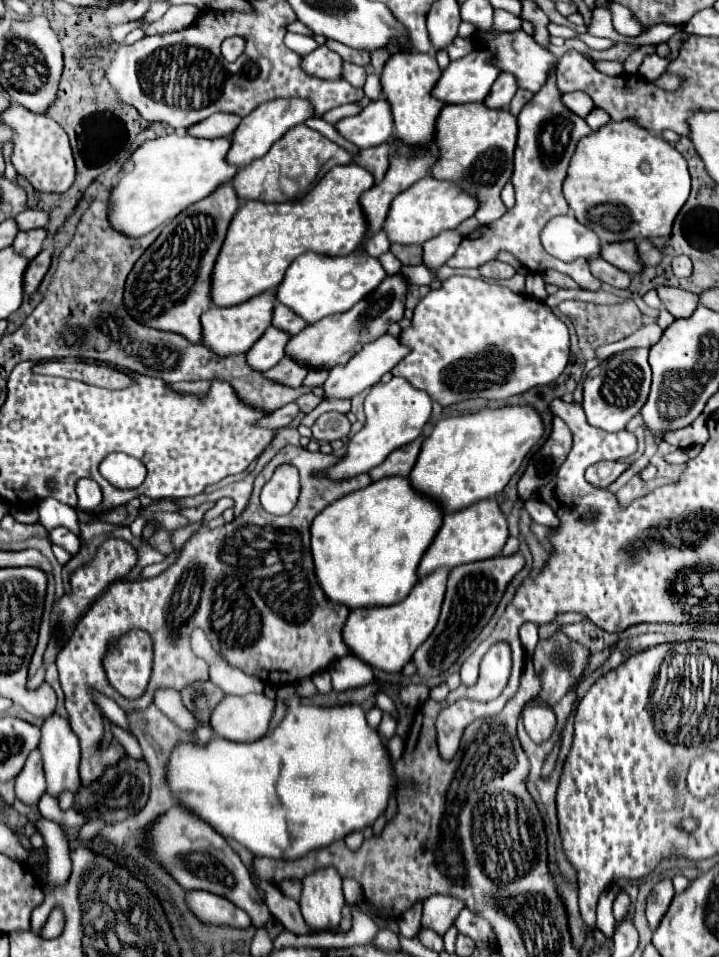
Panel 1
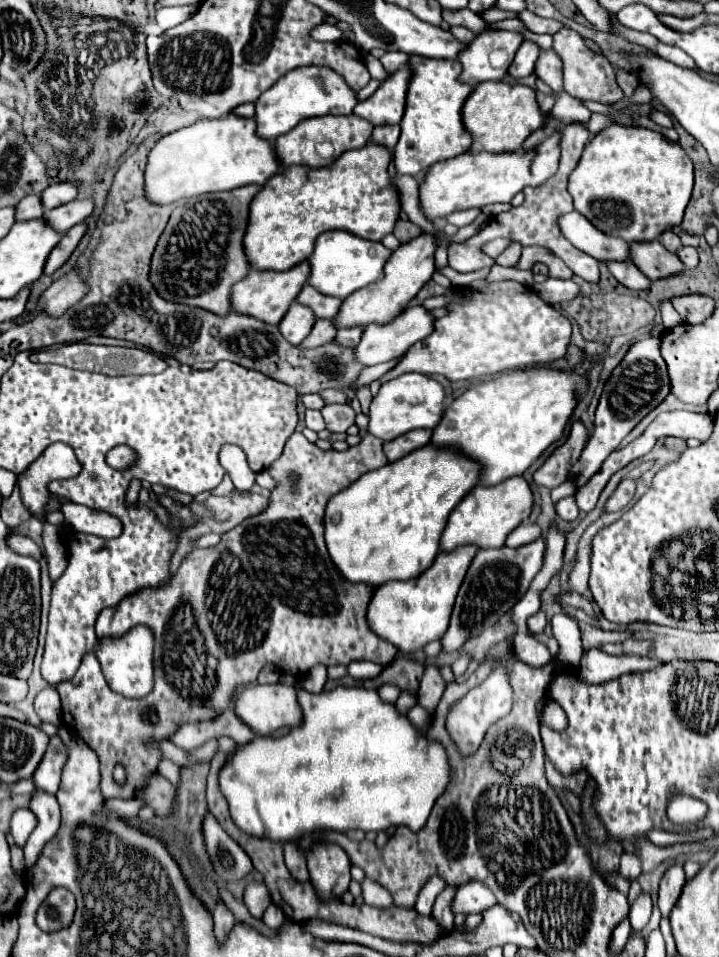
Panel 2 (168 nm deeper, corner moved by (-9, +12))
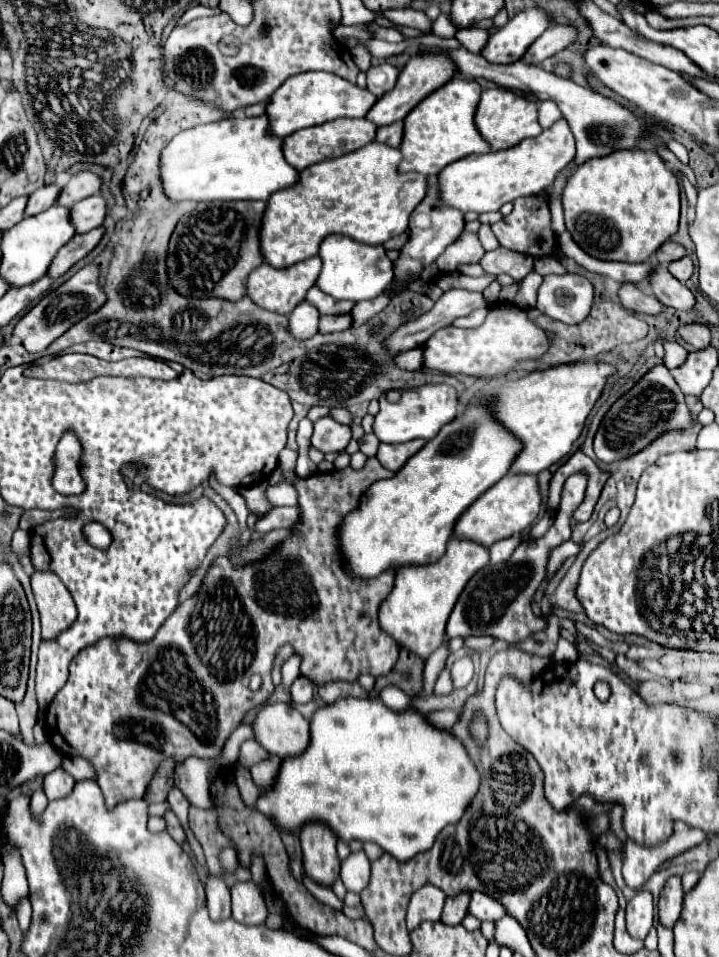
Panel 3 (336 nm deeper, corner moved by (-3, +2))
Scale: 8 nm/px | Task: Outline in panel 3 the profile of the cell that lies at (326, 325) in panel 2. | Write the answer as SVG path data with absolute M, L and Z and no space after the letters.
M324 315L320 317L320 325L318 325L318 333L328 335L328 333L336 333L336 331L344 331L352 325L352 317L350 315Z

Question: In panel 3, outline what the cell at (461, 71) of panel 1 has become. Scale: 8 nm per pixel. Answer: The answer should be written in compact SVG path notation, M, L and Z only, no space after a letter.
M534 7L520 11L510 19L498 33L488 37L488 43L482 49L482 57L488 63L514 63L524 51L548 29L550 17Z

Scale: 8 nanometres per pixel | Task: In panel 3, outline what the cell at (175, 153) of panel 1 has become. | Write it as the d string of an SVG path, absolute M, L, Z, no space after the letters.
M264 115L254 119L226 117L214 123L206 123L194 129L178 133L160 153L160 179L164 195L170 201L240 201L240 199L262 199L266 201L274 191L296 183L298 171L284 161L282 139L266 133L268 119Z

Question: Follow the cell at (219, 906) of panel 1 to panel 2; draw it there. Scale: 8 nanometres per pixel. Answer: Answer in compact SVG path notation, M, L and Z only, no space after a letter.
M250 883L244 892L243 903L252 917L262 919L266 907L272 903L272 899L264 883Z

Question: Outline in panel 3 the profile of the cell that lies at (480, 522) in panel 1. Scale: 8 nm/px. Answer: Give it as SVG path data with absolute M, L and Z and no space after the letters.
M506 475L490 487L478 501L474 501L456 521L454 535L456 539L468 539L490 549L496 541L512 537L524 531L540 511L540 491L536 475Z

